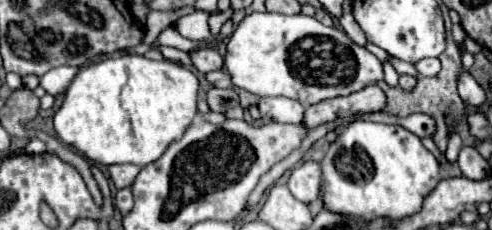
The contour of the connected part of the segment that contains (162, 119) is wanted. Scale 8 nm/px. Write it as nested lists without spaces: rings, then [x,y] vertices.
[[[135,54],[105,58],[97,64],[79,70],[79,74],[65,92],[61,108],[53,116],[55,132],[65,144],[77,148],[91,162],[105,166],[111,164],[147,166],[159,160],[159,156],[167,150],[167,146],[173,140],[179,140],[193,122],[193,118],[197,116],[197,90],[199,90],[199,80],[189,68],[181,64],[169,60],[157,62]]]

